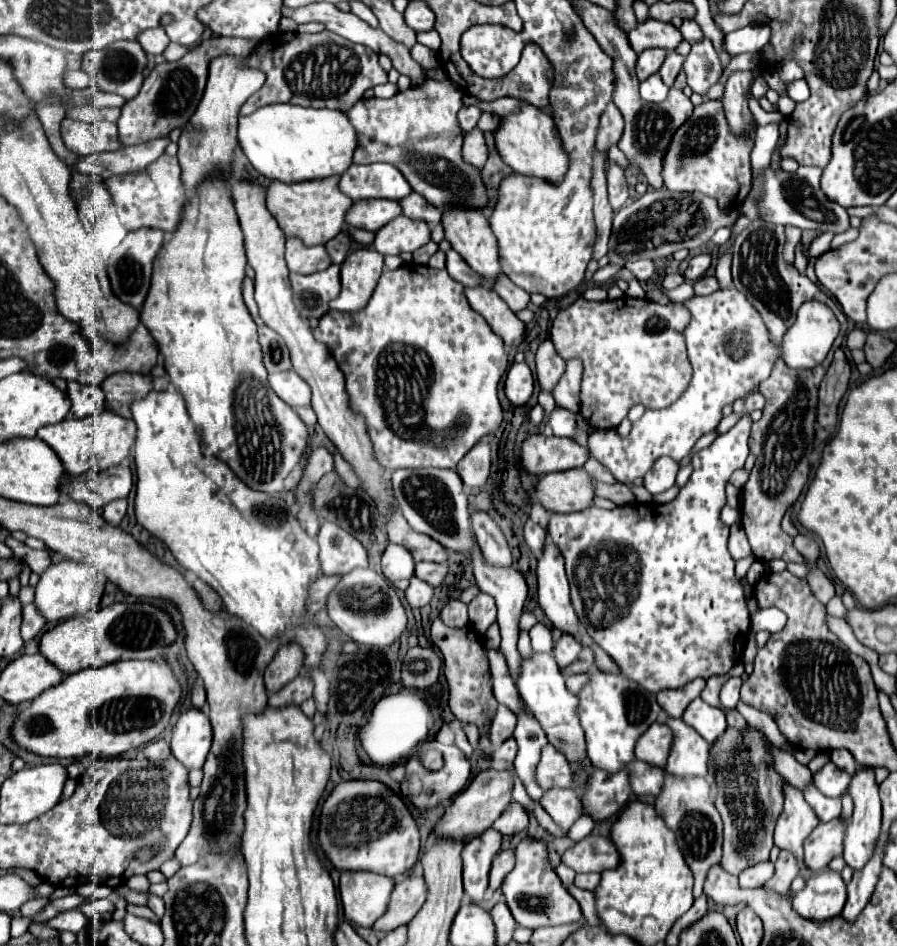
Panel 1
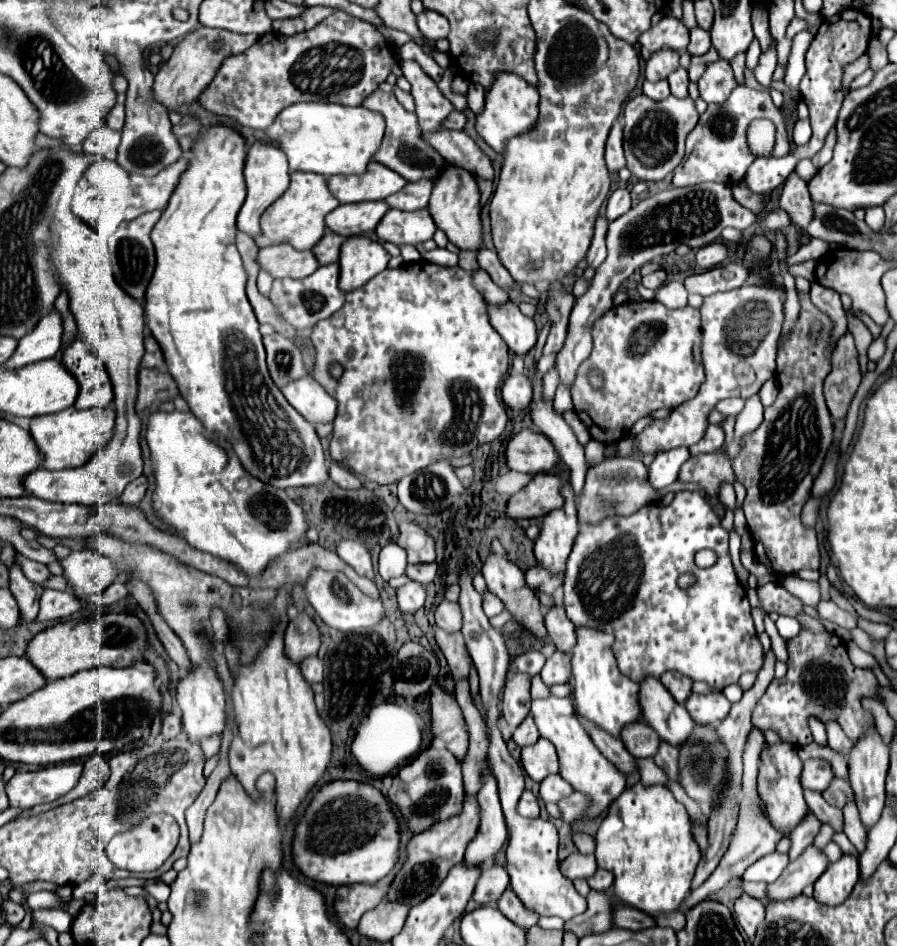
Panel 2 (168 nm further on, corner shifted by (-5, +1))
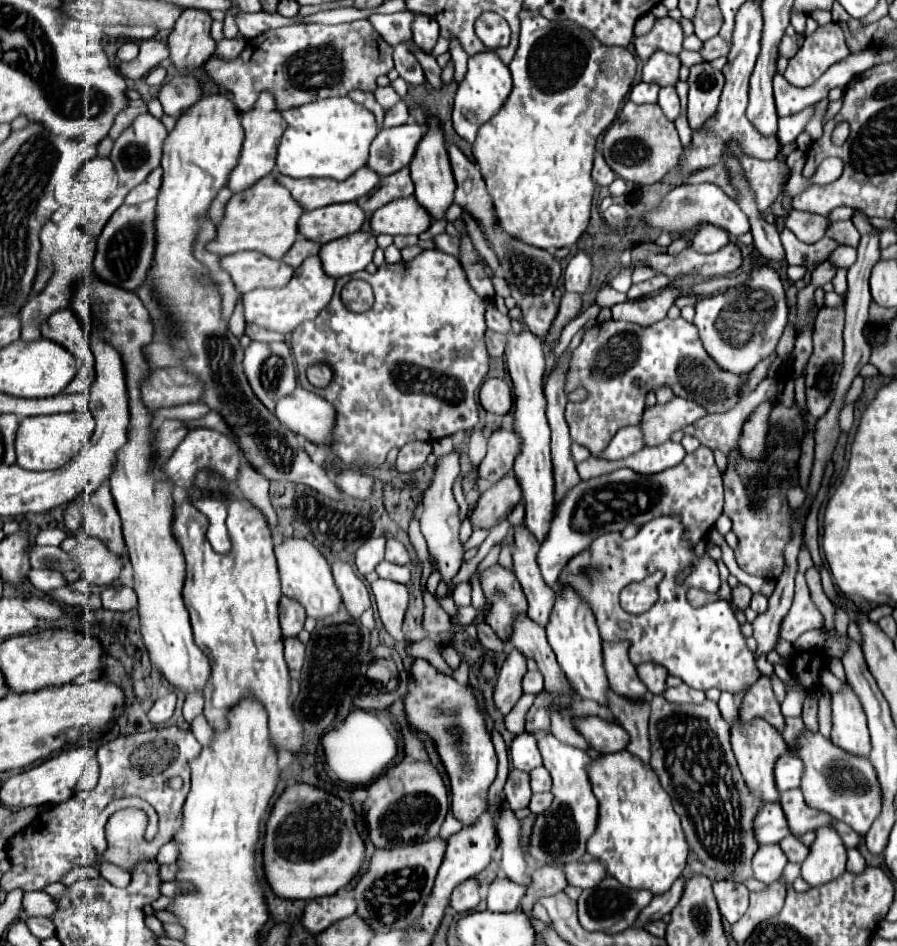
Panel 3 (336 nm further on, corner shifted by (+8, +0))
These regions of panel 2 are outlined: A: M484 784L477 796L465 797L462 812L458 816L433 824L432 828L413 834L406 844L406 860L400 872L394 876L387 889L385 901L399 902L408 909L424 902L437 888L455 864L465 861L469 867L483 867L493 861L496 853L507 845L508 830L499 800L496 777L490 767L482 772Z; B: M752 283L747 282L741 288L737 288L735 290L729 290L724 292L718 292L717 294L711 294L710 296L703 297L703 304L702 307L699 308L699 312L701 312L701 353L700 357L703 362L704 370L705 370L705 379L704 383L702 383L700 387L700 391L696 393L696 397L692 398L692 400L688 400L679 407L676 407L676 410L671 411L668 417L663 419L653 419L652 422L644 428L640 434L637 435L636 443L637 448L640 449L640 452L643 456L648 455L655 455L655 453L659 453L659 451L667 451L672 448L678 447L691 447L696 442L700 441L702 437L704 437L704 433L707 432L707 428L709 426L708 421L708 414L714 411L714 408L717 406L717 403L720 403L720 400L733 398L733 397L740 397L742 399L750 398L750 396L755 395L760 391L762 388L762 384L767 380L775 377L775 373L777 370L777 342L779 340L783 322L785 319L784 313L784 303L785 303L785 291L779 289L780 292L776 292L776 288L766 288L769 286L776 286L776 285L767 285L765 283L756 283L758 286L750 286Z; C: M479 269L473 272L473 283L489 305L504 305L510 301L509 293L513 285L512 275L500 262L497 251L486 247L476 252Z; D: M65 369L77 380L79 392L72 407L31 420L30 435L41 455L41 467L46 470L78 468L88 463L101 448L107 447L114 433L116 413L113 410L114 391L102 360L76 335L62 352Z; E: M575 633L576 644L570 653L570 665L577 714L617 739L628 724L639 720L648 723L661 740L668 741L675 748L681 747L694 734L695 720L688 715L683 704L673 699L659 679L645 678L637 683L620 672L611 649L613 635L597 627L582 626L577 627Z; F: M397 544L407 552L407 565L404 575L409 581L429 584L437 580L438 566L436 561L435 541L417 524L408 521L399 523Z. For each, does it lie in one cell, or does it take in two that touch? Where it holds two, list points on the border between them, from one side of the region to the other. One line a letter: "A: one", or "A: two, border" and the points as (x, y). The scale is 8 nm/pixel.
A: two, border (476, 796), (479, 823), (467, 844), (463, 856), (464, 860)
B: one
C: two, border (479, 269), (482, 268), (494, 282), (507, 292)
D: two, border (111, 406), (94, 406), (85, 409), (73, 407)
E: two, border (639, 683), (638, 702), (642, 710), (641, 719)
F: two, border (434, 562), (420, 562), (407, 563)

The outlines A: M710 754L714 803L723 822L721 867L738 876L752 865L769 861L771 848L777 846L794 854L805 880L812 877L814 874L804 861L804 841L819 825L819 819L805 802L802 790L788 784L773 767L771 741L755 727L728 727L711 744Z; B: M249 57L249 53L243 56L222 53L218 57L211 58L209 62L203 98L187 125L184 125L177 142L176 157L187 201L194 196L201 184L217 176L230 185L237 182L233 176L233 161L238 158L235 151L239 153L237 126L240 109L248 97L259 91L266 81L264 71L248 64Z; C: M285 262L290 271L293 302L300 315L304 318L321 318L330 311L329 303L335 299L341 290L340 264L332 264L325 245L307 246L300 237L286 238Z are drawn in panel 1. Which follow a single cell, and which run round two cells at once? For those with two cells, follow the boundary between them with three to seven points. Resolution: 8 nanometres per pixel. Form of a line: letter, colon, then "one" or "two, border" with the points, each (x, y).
A: two, border (787, 784), (782, 789), (783, 806), (773, 829), (774, 845)
B: one
C: two, border (332, 264), (322, 270), (310, 273), (290, 272)

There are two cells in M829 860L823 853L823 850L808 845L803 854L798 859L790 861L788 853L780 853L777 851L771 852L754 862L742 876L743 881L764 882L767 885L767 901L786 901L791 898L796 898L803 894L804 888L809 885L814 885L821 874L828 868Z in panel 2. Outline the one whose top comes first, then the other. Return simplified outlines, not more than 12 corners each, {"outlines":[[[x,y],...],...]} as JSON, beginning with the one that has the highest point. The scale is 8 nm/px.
{"outlines":[[[808,845],[767,885],[767,901],[803,894],[828,868],[823,850]],[[771,852],[749,866],[741,879],[770,885],[790,862]]]}

